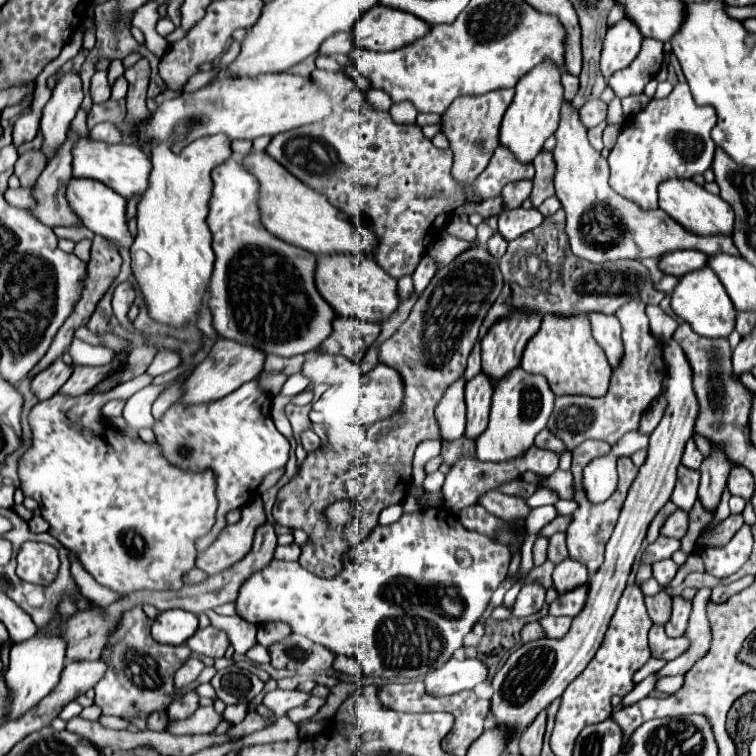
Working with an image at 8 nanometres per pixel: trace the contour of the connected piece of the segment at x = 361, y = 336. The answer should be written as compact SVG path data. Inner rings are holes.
M354 317L334 319L332 335L320 345L320 351L332 355L344 355L352 361L360 361L366 349L380 333L380 325L372 325Z

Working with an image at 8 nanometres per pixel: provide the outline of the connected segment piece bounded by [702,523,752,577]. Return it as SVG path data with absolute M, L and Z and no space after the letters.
M744 523L742 529L732 537L732 541L726 547L702 551L706 573L714 577L728 577L748 561L750 551L752 551L752 527Z

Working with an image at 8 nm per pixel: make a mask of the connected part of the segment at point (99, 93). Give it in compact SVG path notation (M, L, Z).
M96 71L92 77L92 99L94 103L104 103L110 99L110 83L106 79L106 71Z

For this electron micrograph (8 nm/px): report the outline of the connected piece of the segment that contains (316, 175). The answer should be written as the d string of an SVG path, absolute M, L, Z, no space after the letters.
M314 69L312 81L332 99L332 113L322 121L276 135L266 153L302 183L332 199L332 205L340 211L358 221L364 215L378 235L374 259L394 279L414 273L426 247L438 237L450 213L458 205L464 205L470 193L490 199L498 197L504 185L534 177L532 163L516 161L510 149L498 147L490 165L470 185L472 191L468 191L468 185L460 185L452 177L450 149L436 149L416 123L398 125L388 111L372 109L354 79L340 71Z

